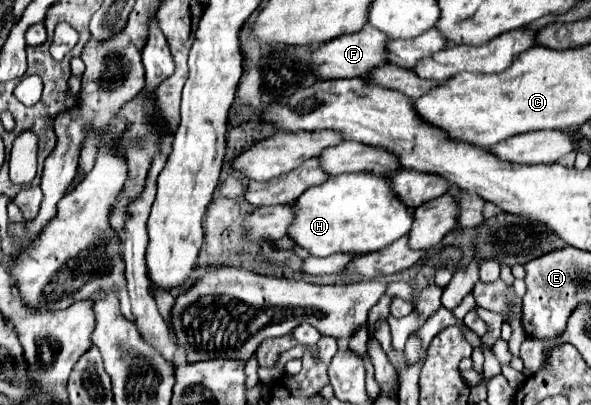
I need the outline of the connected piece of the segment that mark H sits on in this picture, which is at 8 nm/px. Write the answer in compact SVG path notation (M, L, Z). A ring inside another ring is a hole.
M340 174L328 178L320 186L308 188L294 202L294 220L288 226L286 236L292 238L300 248L306 248L310 256L330 256L330 254L366 254L376 252L392 244L394 240L406 236L412 226L412 214L406 210L402 202L398 202L388 186L384 176L376 174Z

